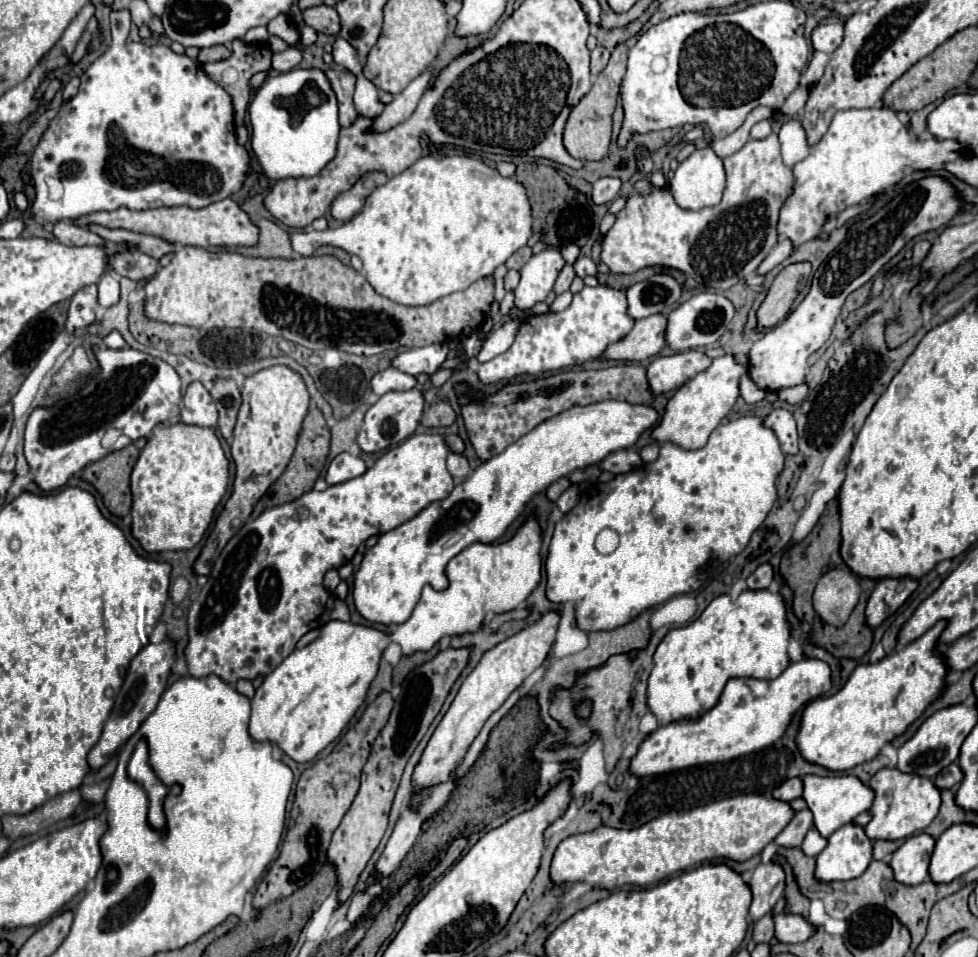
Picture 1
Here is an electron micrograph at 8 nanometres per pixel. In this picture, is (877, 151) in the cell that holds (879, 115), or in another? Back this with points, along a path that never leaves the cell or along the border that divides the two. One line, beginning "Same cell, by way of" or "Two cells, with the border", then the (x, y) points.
Same cell, by way of (880, 135)

